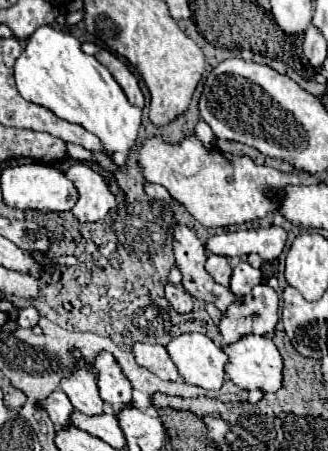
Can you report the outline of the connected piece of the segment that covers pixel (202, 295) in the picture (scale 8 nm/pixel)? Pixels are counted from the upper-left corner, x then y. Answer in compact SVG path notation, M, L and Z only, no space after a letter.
M177 226L173 250L175 250L177 268L183 274L183 288L193 298L203 300L203 302L211 302L221 312L225 312L229 308L229 304L241 302L239 296L235 296L229 288L217 284L209 276L209 272L205 270L207 252L193 230L189 230L187 226Z

